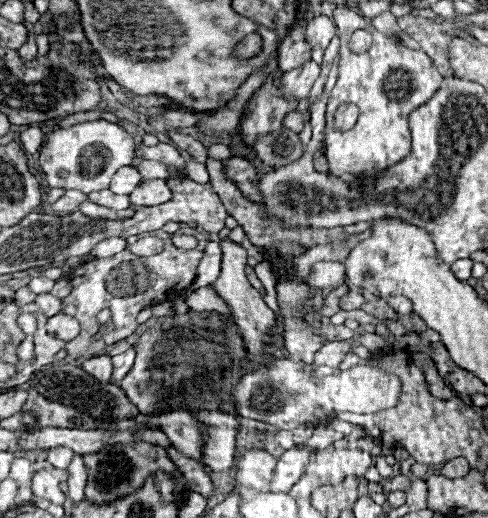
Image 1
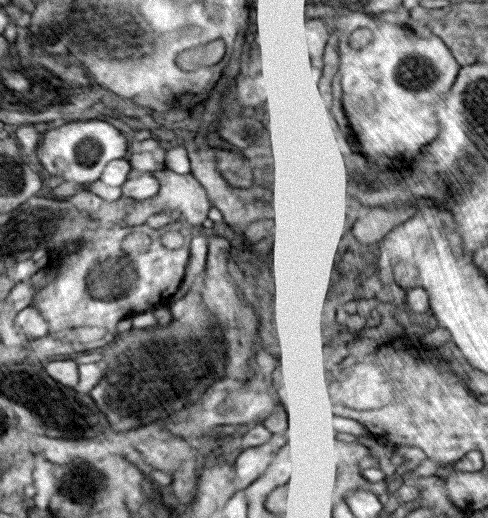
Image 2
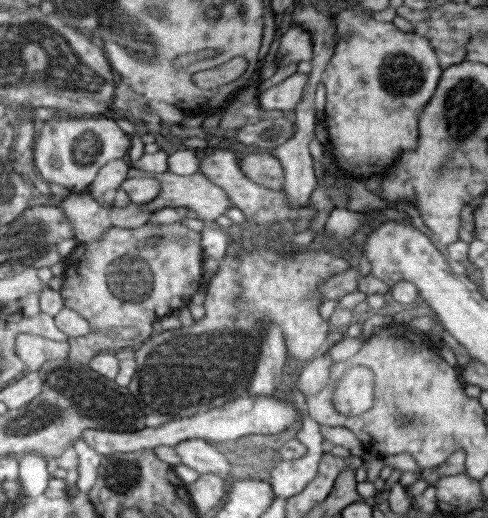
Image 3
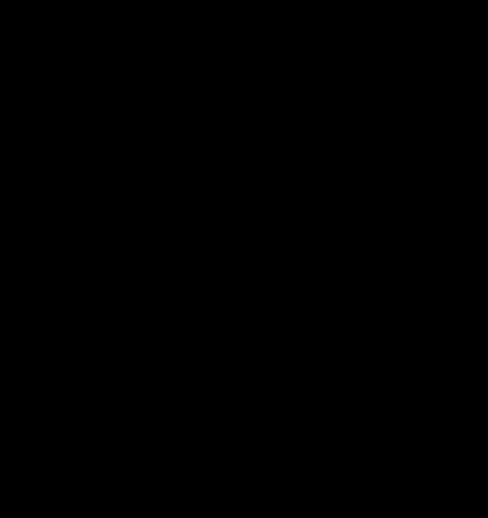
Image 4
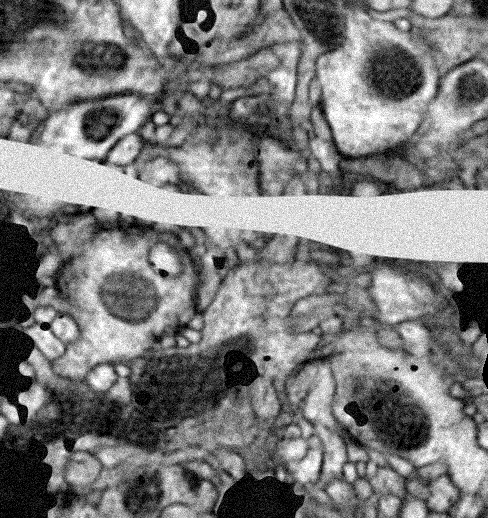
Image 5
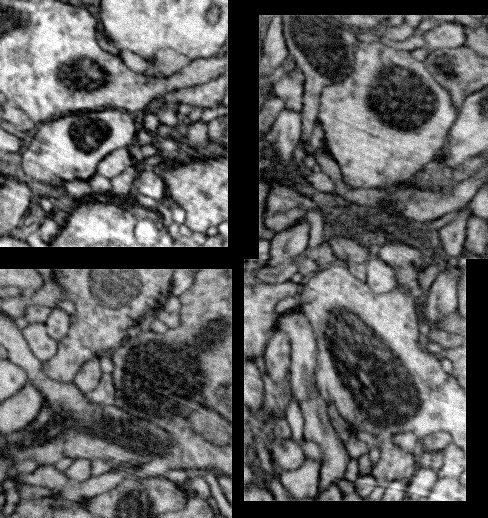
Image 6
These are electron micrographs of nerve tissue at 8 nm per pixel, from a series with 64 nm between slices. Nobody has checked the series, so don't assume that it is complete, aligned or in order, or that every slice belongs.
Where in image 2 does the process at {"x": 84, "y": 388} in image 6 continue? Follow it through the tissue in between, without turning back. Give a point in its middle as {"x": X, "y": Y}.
{"x": 63, "y": 371}

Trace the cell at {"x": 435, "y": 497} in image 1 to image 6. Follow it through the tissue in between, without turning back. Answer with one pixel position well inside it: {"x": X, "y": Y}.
{"x": 456, "y": 461}

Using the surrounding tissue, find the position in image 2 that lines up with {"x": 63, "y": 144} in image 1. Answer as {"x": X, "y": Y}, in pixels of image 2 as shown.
{"x": 58, "y": 140}

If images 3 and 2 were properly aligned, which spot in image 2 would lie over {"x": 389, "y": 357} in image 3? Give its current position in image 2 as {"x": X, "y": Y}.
{"x": 399, "y": 363}

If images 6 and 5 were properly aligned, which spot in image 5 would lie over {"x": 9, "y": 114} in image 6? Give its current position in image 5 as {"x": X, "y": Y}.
{"x": 25, "y": 104}

